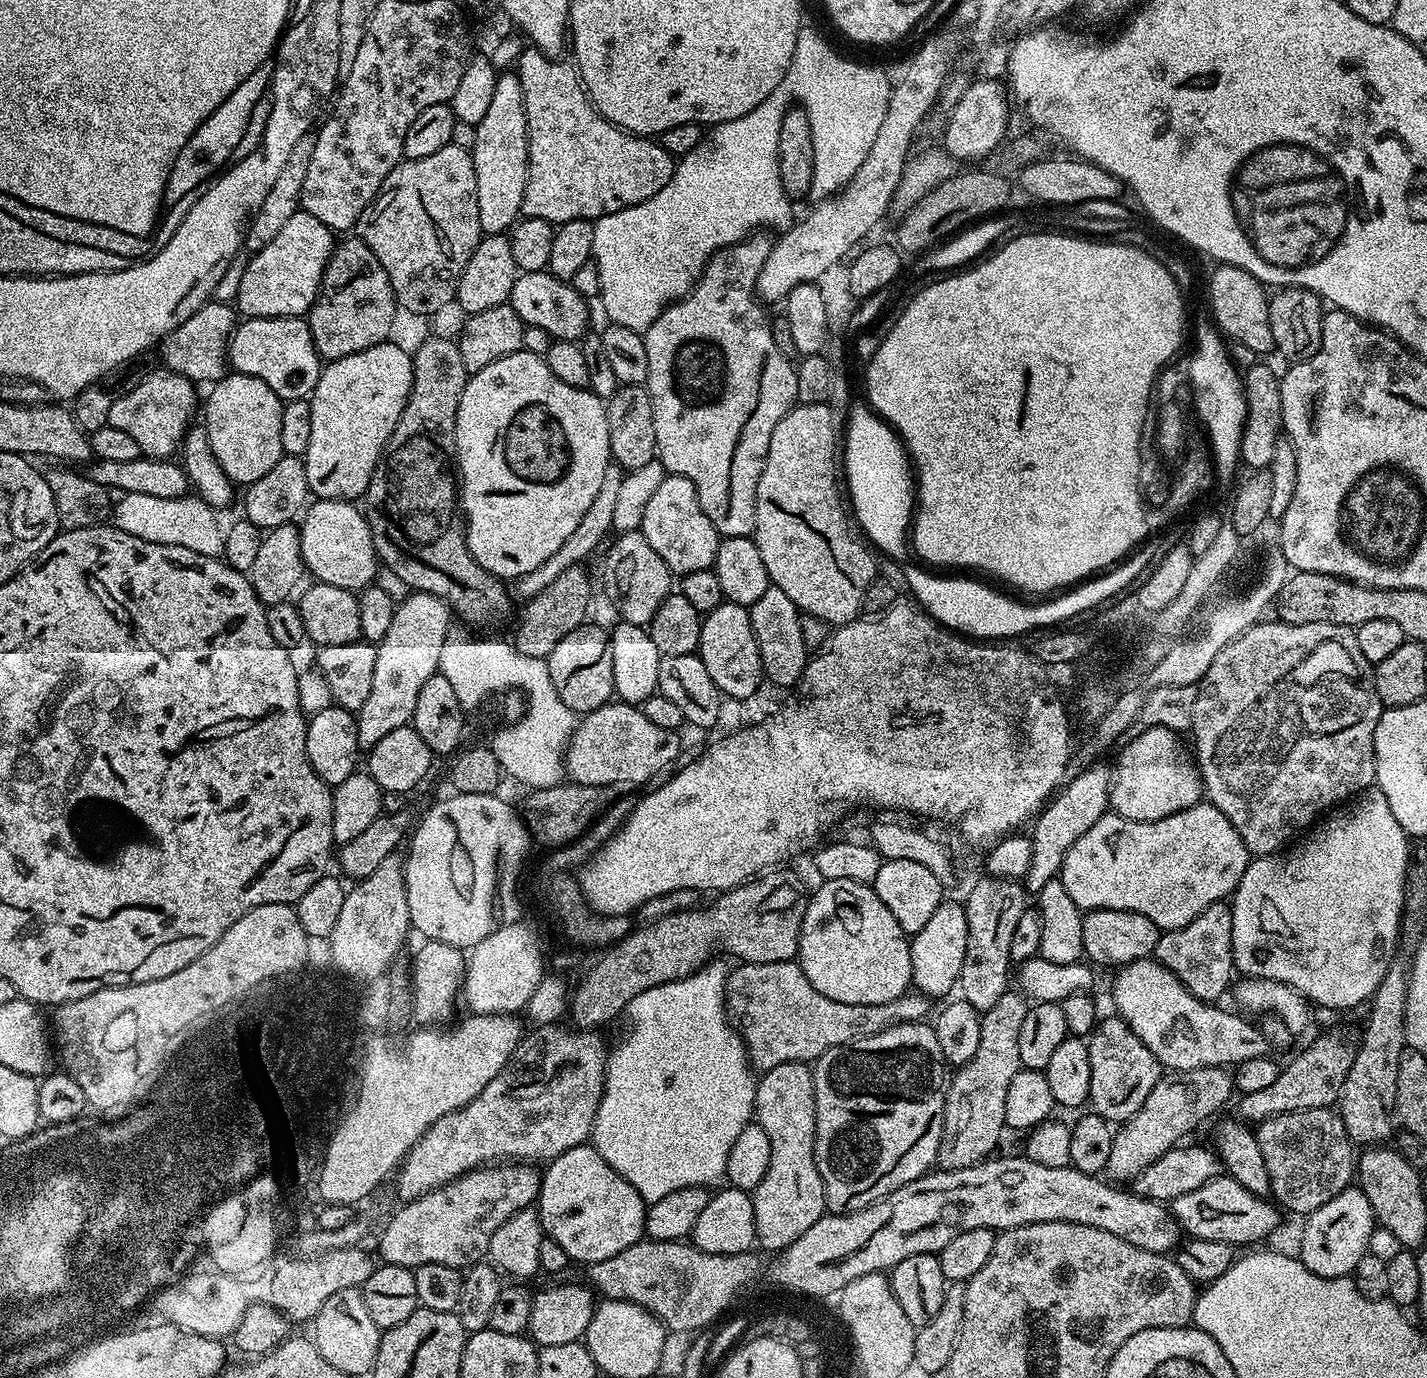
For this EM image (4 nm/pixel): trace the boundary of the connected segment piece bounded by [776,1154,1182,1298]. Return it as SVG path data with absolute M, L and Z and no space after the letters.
M1023 1154L999 1156L953 1172L929 1170L914 1182L894 1190L862 1210L849 1212L846 1216L821 1216L814 1226L810 1226L810 1230L806 1230L806 1234L802 1234L802 1238L788 1247L789 1254L780 1260L776 1276L780 1275L780 1280L783 1280L782 1289L786 1290L794 1284L799 1295L804 1298L835 1297L847 1284L854 1282L854 1278L891 1270L898 1266L898 1262L914 1258L914 1254L938 1254L946 1242L958 1238L958 1234L979 1228L1007 1230L1042 1222L1070 1222L1094 1226L1098 1230L1106 1230L1106 1234L1118 1234L1118 1238L1151 1252L1168 1254L1181 1243L1182 1229L1161 1201L1133 1196L1131 1191L1124 1189L1123 1192L1120 1189L1123 1187L1113 1186L1099 1175L1087 1176L1085 1172L1079 1172L1071 1166L1041 1166Z

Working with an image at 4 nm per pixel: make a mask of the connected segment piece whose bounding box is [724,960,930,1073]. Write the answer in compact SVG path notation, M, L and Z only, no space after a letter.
M762 962L741 963L727 973L724 981L724 1006L731 1023L748 1050L753 1069L770 1071L782 1062L815 1062L834 1046L848 1044L878 1034L895 1024L918 1024L928 1012L929 997L909 990L885 1004L847 1004L834 1002L826 994L818 994L810 986L810 978L799 963Z

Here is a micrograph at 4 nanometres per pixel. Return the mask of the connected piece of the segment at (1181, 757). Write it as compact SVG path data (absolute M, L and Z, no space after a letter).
M1148 726L1120 752L1112 768L1112 786L1108 789L1111 811L1138 822L1161 820L1201 803L1202 781L1193 757L1180 749L1180 740L1168 726Z

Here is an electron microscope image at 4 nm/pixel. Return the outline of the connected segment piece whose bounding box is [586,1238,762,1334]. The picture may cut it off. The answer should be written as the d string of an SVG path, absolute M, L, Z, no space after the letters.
M645 1238L634 1246L622 1250L614 1258L606 1258L602 1262L587 1265L586 1272L589 1280L587 1283L605 1300L629 1300L645 1308L647 1312L653 1312L668 1332L690 1331L696 1334L699 1333L699 1328L704 1330L709 1327L713 1316L720 1308L728 1312L725 1301L732 1296L737 1285L748 1280L754 1270L762 1268L762 1260L759 1260L754 1253L755 1251L749 1250L723 1256L703 1252L691 1242Z

